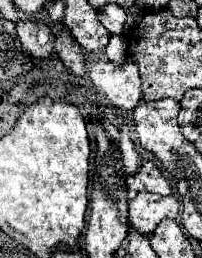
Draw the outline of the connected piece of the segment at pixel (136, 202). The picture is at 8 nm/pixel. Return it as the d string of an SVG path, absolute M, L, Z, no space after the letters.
M139 192L129 200L131 226L143 236L149 236L161 220L175 218L177 212L179 212L179 202L175 196Z

